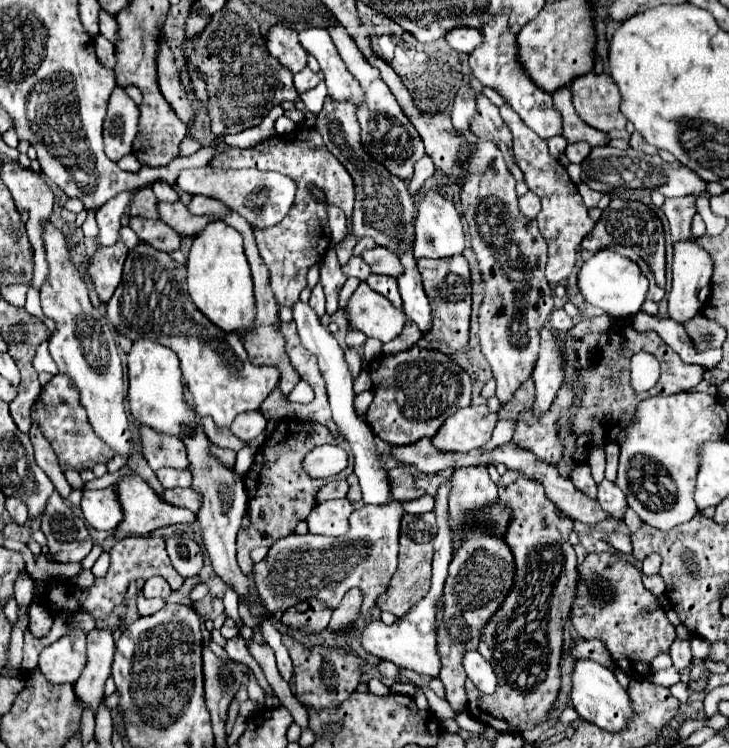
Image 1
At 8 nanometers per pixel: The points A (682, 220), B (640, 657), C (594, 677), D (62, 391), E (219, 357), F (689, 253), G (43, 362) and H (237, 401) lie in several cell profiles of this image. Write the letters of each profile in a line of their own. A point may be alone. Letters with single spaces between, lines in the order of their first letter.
A
B
C
D
E H
F
G

